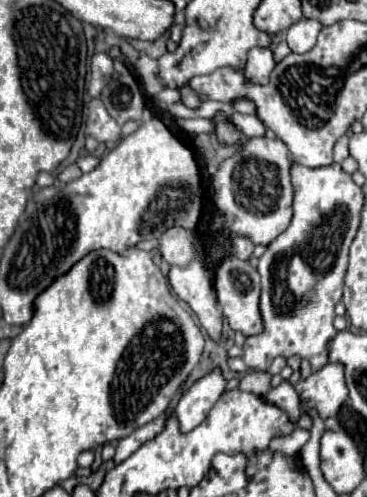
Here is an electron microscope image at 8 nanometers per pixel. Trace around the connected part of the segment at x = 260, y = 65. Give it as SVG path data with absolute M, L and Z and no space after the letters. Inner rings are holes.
M253 48L247 58L245 78L253 84L267 84L273 66L273 52L269 48Z

